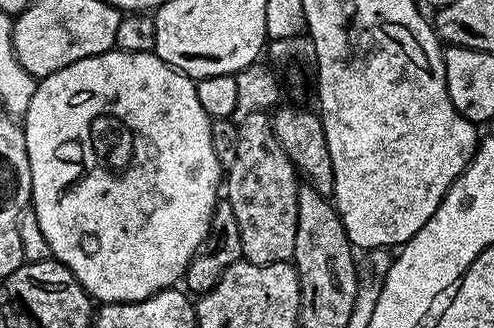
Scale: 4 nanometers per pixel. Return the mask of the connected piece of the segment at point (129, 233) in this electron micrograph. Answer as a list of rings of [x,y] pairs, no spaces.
[[[113,48],[105,54],[78,60],[58,72],[39,79],[34,100],[30,100],[30,108],[22,116],[22,125],[32,177],[30,208],[38,216],[38,228],[42,228],[46,244],[50,244],[52,258],[70,268],[70,272],[74,272],[86,293],[100,304],[146,300],[159,290],[175,287],[188,271],[192,257],[208,239],[212,217],[222,194],[222,167],[214,152],[212,119],[209,118],[206,108],[202,108],[202,103],[198,101],[196,82],[182,71],[166,64],[155,52],[143,54]]]

